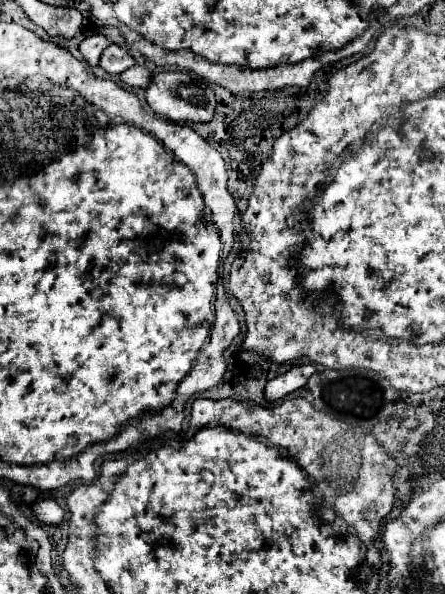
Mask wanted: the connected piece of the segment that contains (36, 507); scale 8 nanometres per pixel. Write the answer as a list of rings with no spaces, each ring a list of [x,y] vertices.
[[[52,499],[36,501],[36,503],[32,505],[32,513],[34,513],[40,521],[44,521],[44,523],[48,523],[48,525],[60,525],[62,519],[64,519],[64,509],[62,509],[56,501],[52,501]]]

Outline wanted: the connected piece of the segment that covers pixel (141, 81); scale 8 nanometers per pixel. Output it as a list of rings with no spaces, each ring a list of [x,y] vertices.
[[[134,65],[134,67],[126,69],[120,75],[120,81],[126,83],[126,85],[130,85],[130,87],[142,87],[142,89],[146,89],[150,85],[150,73],[142,65]]]

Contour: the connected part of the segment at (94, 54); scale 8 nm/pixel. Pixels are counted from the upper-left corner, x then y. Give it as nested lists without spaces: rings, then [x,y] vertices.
[[[94,33],[94,35],[84,37],[84,41],[80,43],[80,53],[82,53],[84,59],[88,61],[88,65],[94,67],[94,65],[98,65],[100,55],[102,55],[102,51],[104,51],[108,45],[110,45],[110,41],[108,41],[106,35]]]

